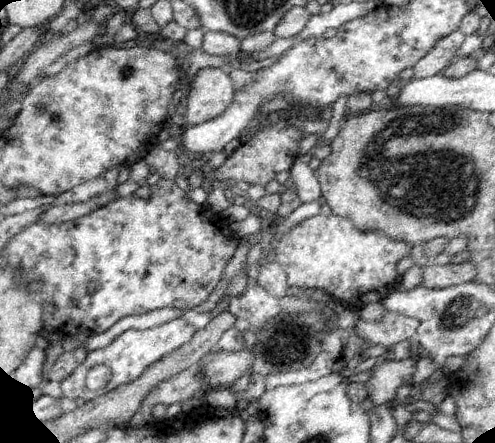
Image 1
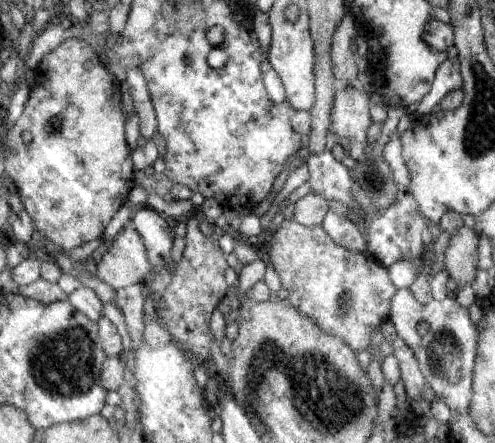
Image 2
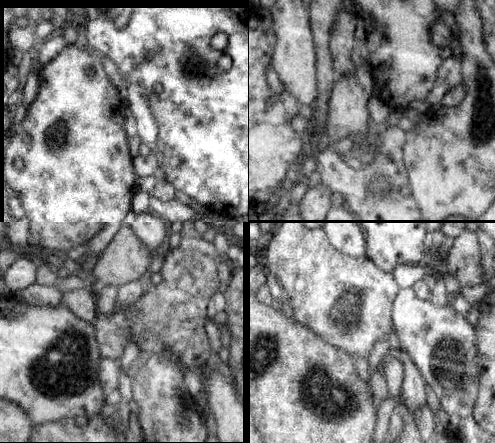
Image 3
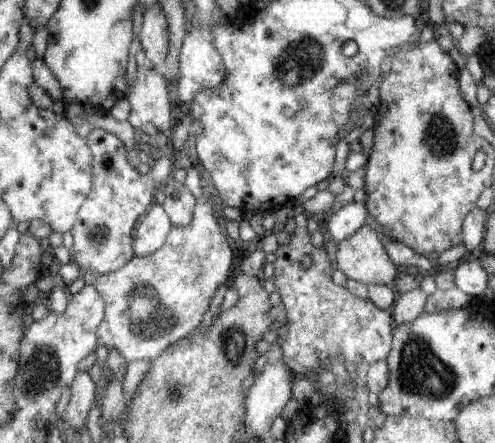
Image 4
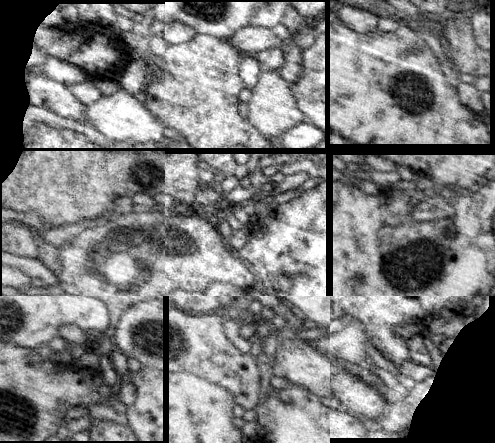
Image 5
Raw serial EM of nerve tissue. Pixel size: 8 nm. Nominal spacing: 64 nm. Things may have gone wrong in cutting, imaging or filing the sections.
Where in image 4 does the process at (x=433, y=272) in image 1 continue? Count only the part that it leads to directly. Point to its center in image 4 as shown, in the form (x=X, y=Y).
(x=84, y=392)

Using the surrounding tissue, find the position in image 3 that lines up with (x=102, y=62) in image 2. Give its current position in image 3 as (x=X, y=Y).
(x=105, y=69)

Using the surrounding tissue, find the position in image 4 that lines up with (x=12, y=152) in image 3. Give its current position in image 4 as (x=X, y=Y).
(x=485, y=145)

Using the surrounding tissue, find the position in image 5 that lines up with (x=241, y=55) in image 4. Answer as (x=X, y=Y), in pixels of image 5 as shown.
(x=380, y=308)

